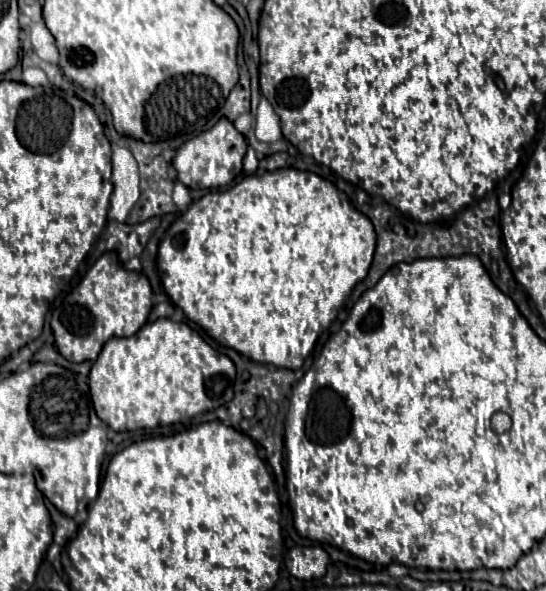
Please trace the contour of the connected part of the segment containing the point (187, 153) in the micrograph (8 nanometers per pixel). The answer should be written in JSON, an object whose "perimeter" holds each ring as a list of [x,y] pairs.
{"perimeter":[[[220,118],[214,128],[182,144],[176,150],[172,164],[178,172],[178,182],[182,182],[186,188],[218,188],[228,186],[242,174],[242,160],[246,156],[246,150],[246,138],[234,128],[228,118]]]}

